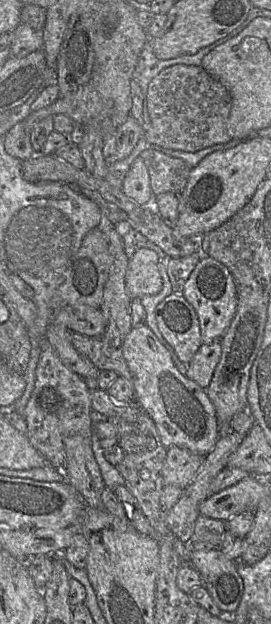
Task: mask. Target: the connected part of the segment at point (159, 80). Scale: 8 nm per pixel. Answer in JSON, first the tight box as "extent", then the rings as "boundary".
{"extent":[144,65,232,152],"boundary":[[[174,65],[162,70],[149,83],[146,108],[150,126],[144,136],[152,146],[197,152],[232,139],[227,133],[231,95],[220,81],[201,66]]]}

